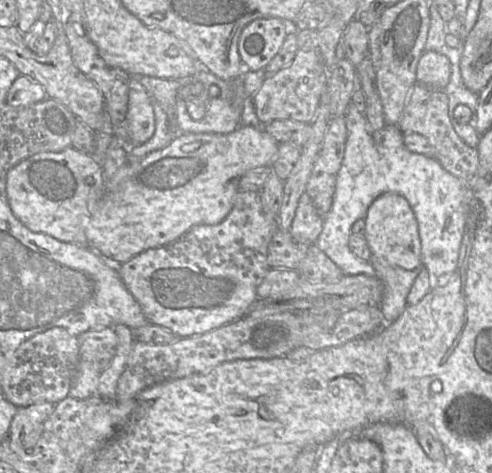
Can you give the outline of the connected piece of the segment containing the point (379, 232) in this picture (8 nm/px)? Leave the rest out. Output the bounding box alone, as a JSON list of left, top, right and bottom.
[364,192,421,270]

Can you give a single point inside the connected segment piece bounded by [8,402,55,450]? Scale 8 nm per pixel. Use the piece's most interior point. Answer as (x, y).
(26, 426)

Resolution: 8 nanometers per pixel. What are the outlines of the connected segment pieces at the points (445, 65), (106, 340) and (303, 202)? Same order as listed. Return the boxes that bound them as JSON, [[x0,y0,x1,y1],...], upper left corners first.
[[417,51,451,89],[77,328,118,373],[290,192,323,246]]

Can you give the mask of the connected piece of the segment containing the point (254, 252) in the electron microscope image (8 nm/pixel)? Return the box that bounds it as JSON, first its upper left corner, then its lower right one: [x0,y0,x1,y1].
[119,191,277,338]

